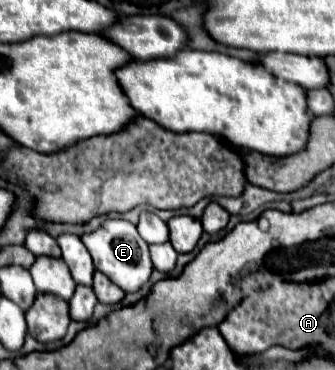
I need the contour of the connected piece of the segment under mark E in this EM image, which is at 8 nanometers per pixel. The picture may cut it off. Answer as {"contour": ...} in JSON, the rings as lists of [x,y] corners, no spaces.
{"contour":[[[105,220],[101,228],[97,228],[91,234],[81,236],[83,244],[87,246],[93,264],[99,272],[103,272],[111,282],[115,282],[123,292],[139,292],[153,272],[153,264],[149,258],[149,246],[139,236],[137,228],[127,220]]]}

